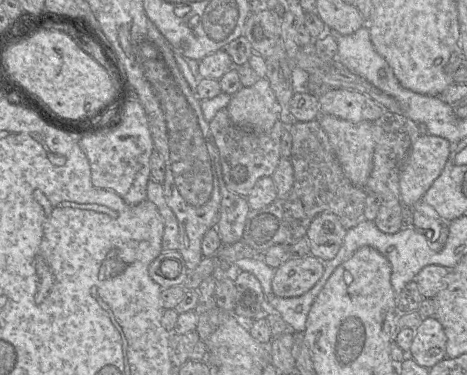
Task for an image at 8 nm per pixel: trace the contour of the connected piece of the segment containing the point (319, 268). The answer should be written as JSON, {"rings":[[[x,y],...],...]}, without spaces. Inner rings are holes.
{"rings":[[[311,254],[290,258],[275,270],[273,293],[282,298],[301,296],[320,280],[324,269],[325,263]]]}

